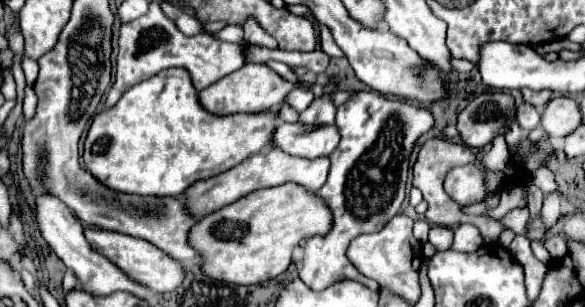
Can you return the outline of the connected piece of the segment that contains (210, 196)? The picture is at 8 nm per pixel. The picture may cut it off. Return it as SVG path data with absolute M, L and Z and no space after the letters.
M268 148L268 150L262 150L254 156L250 156L248 160L244 160L242 164L238 164L232 170L226 170L226 172L214 176L214 178L196 182L184 194L188 198L188 212L192 216L200 218L204 214L210 214L210 212L222 208L222 206L228 206L228 204L240 200L242 196L246 196L254 190L280 186L280 184L286 184L286 182L296 182L296 184L308 188L310 192L318 192L324 186L328 172L330 172L330 160L326 156L316 158L316 160L308 160L308 158L292 156L288 152L280 152L280 148Z

